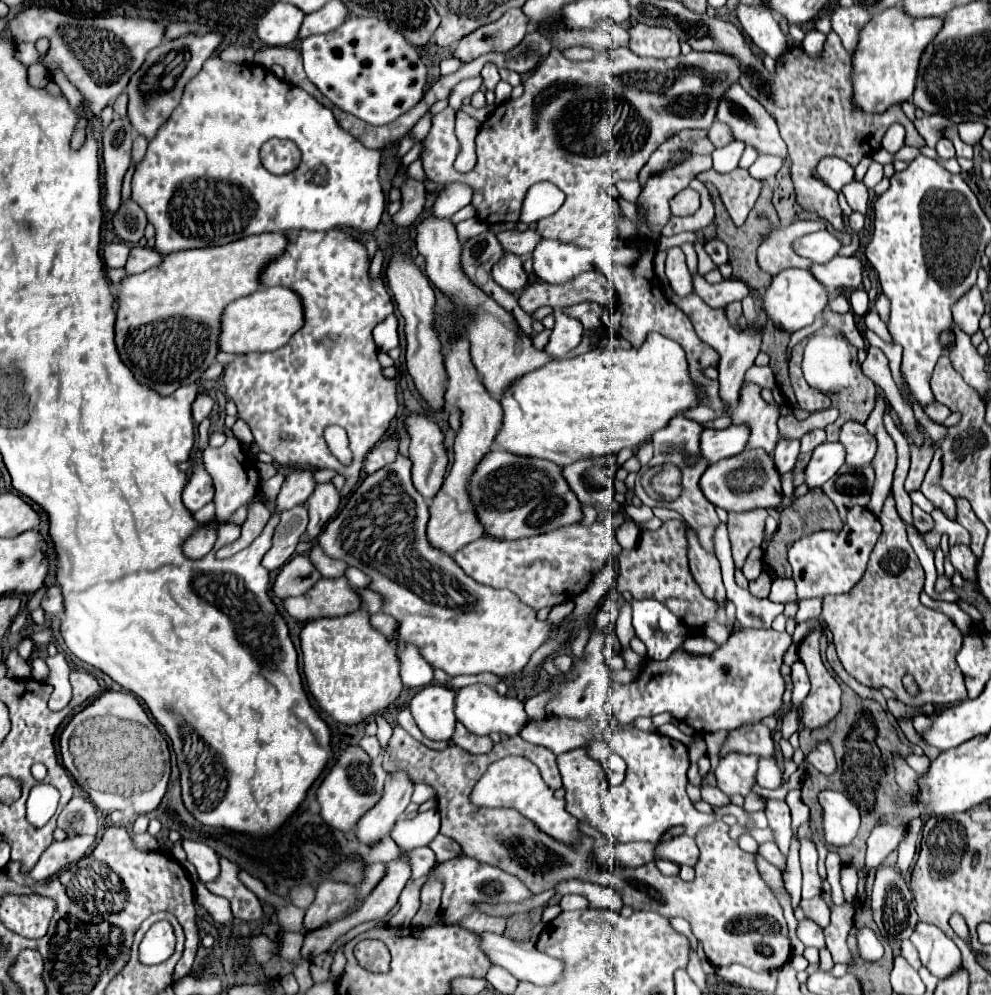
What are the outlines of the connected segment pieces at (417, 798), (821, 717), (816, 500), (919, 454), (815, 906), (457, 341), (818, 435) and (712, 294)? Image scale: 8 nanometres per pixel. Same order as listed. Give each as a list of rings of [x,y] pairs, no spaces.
[[[415,784],[411,802],[415,802],[415,804],[423,804],[423,802],[427,802],[427,800],[434,797],[435,791],[431,786],[427,784]]]
[[[811,630],[797,646],[797,656],[805,664],[811,692],[803,700],[801,722],[805,728],[819,728],[831,722],[841,710],[841,686],[823,666],[819,656],[819,630]]]
[[[815,488],[815,490],[807,492],[805,496],[797,498],[791,506],[781,510],[777,532],[771,536],[771,540],[767,542],[767,546],[763,550],[763,562],[767,568],[771,568],[773,578],[791,578],[791,566],[787,562],[787,550],[791,548],[791,544],[797,542],[799,538],[805,538],[807,534],[815,534],[819,530],[839,532],[841,528],[843,528],[843,524],[841,524],[841,518],[837,514],[833,502],[829,502],[829,498],[821,492],[821,488]]]
[[[891,410],[891,414],[893,414],[893,420],[895,420],[897,428],[905,434],[905,438],[907,438],[907,442],[911,446],[911,468],[909,468],[909,474],[907,474],[907,480],[905,480],[905,490],[913,492],[913,490],[921,488],[921,482],[923,482],[925,472],[927,472],[927,466],[931,464],[931,446],[935,446],[935,442],[929,438],[927,430],[917,422],[917,430],[923,434],[923,444],[921,446],[913,444],[913,440],[909,438],[909,432],[901,426],[897,414],[893,410]]]
[[[815,896],[811,900],[801,900],[801,908],[805,912],[805,918],[813,920],[821,928],[825,928],[829,924],[829,908],[827,908],[823,896]]]
[[[449,336],[447,338],[447,354],[445,354],[445,370],[449,374],[449,382],[447,382],[447,404],[451,406],[457,406],[463,416],[461,416],[461,430],[455,438],[455,462],[449,470],[449,474],[445,476],[445,482],[441,486],[441,490],[435,494],[431,506],[429,506],[429,522],[427,522],[427,540],[431,540],[431,546],[443,550],[445,554],[453,556],[457,550],[461,550],[463,546],[467,546],[469,542],[477,540],[483,536],[483,526],[479,524],[477,516],[475,516],[475,510],[471,508],[471,500],[469,500],[469,494],[467,494],[467,480],[473,472],[473,468],[479,464],[479,460],[491,450],[491,444],[493,444],[493,438],[495,434],[499,432],[499,426],[501,426],[501,418],[503,418],[503,410],[501,410],[501,404],[499,400],[491,398],[491,394],[485,390],[475,366],[471,364],[471,358],[469,358],[469,342],[467,338],[463,336]]]
[[[813,430],[801,438],[801,452],[811,452],[825,442],[825,430]]]
[[[693,274],[693,290],[711,306],[711,308],[725,308],[727,304],[731,302],[737,302],[737,300],[743,300],[751,290],[735,280],[735,278],[727,278],[719,284],[709,284],[703,280],[701,274]]]

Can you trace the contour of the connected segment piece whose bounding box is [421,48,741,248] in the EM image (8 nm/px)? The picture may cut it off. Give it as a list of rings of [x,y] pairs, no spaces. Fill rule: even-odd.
[[[617,48],[597,52],[597,56],[589,62],[573,62],[563,58],[561,52],[551,50],[549,56],[523,82],[523,96],[505,100],[481,124],[475,140],[477,163],[471,172],[445,172],[455,170],[453,162],[459,152],[453,108],[445,108],[433,118],[431,132],[427,134],[425,148],[421,152],[423,168],[427,178],[441,186],[455,182],[467,184],[473,190],[471,206],[477,210],[477,218],[487,224],[517,222],[527,188],[543,180],[553,182],[565,192],[565,204],[553,216],[539,220],[537,234],[543,238],[557,238],[561,242],[593,248],[619,238],[623,212],[617,200],[607,194],[609,182],[615,184],[617,180],[637,180],[639,170],[647,164],[653,150],[657,150],[657,146],[675,132],[685,128],[711,128],[719,98],[733,82],[739,80],[739,74],[739,62],[717,52],[689,52],[687,56],[677,56],[671,60],[653,60],[631,54],[627,48]]]

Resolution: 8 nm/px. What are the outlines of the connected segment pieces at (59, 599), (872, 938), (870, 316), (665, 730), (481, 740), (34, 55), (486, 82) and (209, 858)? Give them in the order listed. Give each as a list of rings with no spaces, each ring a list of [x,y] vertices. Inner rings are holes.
[[[51,584],[51,586],[45,588],[41,608],[51,616],[57,616],[57,614],[63,612],[63,596],[61,596],[61,590],[59,590],[57,584]]]
[[[851,928],[851,934],[857,938],[857,946],[859,946],[859,956],[865,962],[875,962],[883,956],[883,946],[879,942],[879,938],[875,936],[873,930],[869,928]]]
[[[871,308],[871,310],[865,314],[865,324],[867,324],[867,328],[871,328],[877,336],[881,336],[887,344],[891,344],[891,334],[889,334],[889,330],[887,330],[887,324],[879,318],[879,314],[877,314],[875,308]]]
[[[668,722],[668,723],[662,725],[658,731],[661,734],[663,734],[671,739],[679,740],[680,742],[683,742],[683,744],[685,744],[685,745],[689,745],[698,737],[703,737],[703,735],[700,733],[695,733],[692,736],[687,736],[684,733],[682,733],[675,724],[673,724],[671,722]]]
[[[457,722],[457,728],[455,728],[455,734],[451,738],[453,744],[461,746],[463,750],[471,752],[471,754],[485,754],[493,748],[493,742],[489,736],[475,736],[475,734],[467,734],[465,726],[461,722]]]
[[[17,44],[15,50],[17,50],[17,60],[23,62],[25,66],[31,66],[31,64],[35,64],[35,62],[41,60],[41,56],[39,56],[39,52],[35,50],[33,44]]]
[[[485,64],[485,68],[483,68],[481,76],[483,76],[483,86],[485,86],[487,90],[495,90],[497,82],[501,80],[501,78],[499,78],[499,72],[497,72],[497,66],[495,66],[495,64]]]
[[[183,840],[186,858],[191,862],[201,878],[201,882],[211,882],[219,876],[219,856],[209,846],[195,842],[195,840]]]

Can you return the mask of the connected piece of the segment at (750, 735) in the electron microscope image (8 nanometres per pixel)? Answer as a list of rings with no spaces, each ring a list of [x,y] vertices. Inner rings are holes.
[[[753,724],[753,726],[741,726],[737,730],[731,730],[719,750],[719,758],[739,752],[739,754],[761,754],[763,758],[773,756],[775,746],[771,738],[771,730],[765,724]]]

